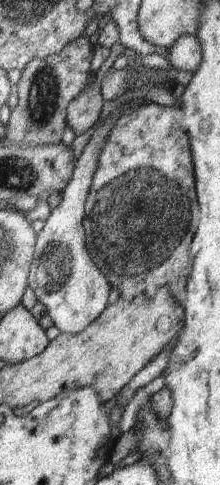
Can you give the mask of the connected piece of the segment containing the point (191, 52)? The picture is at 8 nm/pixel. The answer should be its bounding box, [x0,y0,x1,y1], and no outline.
[164,35,202,72]

